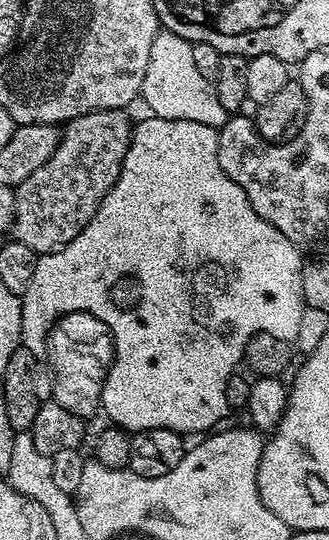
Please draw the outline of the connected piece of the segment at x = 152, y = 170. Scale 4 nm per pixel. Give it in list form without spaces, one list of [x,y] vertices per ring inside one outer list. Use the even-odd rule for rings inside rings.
[[[146,115],[142,122],[133,126],[130,134],[130,146],[124,155],[124,163],[120,175],[116,179],[116,183],[104,195],[104,199],[100,203],[100,207],[96,211],[96,215],[92,215],[92,219],[80,231],[80,235],[76,235],[76,239],[72,239],[64,247],[54,249],[50,253],[43,253],[38,258],[36,263],[36,271],[32,271],[32,280],[28,283],[28,291],[24,291],[21,296],[22,301],[22,314],[20,315],[20,331],[22,332],[21,348],[28,350],[35,359],[41,358],[46,351],[46,340],[50,338],[50,331],[53,329],[54,324],[57,323],[58,318],[64,316],[65,313],[91,313],[96,315],[96,319],[110,328],[110,334],[114,337],[114,362],[110,365],[110,369],[106,372],[106,381],[102,385],[102,403],[100,406],[101,412],[107,413],[111,417],[113,424],[117,428],[125,429],[131,434],[139,433],[145,429],[171,429],[183,435],[189,433],[202,433],[198,435],[206,435],[211,432],[214,423],[219,422],[228,414],[228,406],[226,403],[226,380],[229,377],[235,376],[237,365],[243,364],[246,356],[246,348],[248,343],[252,340],[257,333],[267,333],[268,335],[276,335],[276,339],[284,339],[291,343],[296,339],[296,331],[300,324],[300,315],[304,308],[302,300],[302,266],[304,264],[303,250],[299,249],[297,245],[290,242],[284,235],[280,235],[280,231],[276,231],[276,227],[272,227],[272,223],[268,223],[264,219],[260,219],[260,215],[256,215],[256,211],[252,207],[252,203],[248,203],[248,195],[244,195],[244,191],[236,183],[232,183],[232,179],[228,179],[228,175],[224,175],[224,171],[220,167],[220,159],[218,158],[218,130],[208,127],[204,123],[188,123],[188,119],[160,119],[153,115]],[[125,277],[131,277],[132,280],[138,284],[138,302],[135,303],[131,309],[121,309],[116,302],[110,298],[110,288],[113,287],[117,281],[122,281]]]

